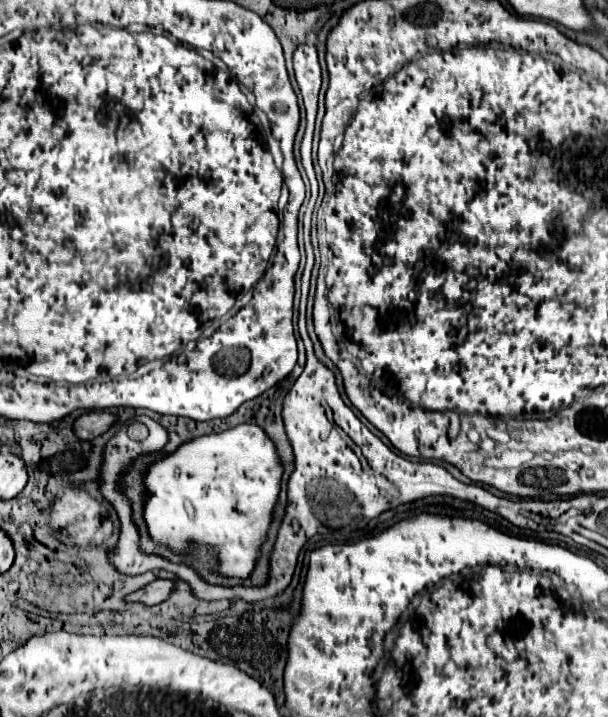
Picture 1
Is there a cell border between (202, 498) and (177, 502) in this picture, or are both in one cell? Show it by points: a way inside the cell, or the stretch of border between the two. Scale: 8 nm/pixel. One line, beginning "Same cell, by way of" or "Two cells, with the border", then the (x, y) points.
Same cell, by way of (187, 492)

